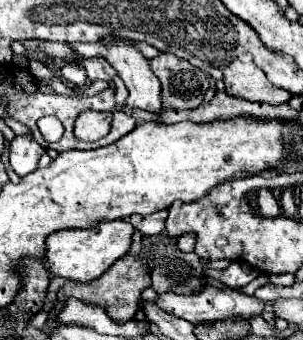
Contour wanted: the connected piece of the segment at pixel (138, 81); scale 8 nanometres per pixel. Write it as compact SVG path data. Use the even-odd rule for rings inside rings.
M118 39L110 45L104 47L102 41L96 41L96 43L72 43L70 45L78 55L82 57L96 57L96 55L102 55L110 61L110 65L116 69L118 77L124 81L126 89L128 89L128 99L126 99L126 105L128 107L138 107L138 109L144 109L144 111L154 111L154 113L162 113L164 107L162 107L162 85L158 81L158 77L150 71L150 65L148 65L148 59L142 57L140 51L136 51L128 41L124 39Z

